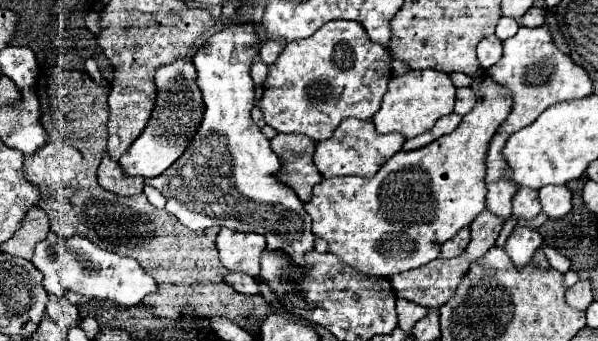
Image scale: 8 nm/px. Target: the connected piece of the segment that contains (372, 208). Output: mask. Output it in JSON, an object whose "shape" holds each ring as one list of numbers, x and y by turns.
{"shape":[[489,75,475,77,471,89,477,95,477,105,463,117,453,133,447,133,423,149,399,151,371,179,329,177,313,187,313,197,309,209,305,205,305,211,309,211,313,219,313,233,329,243,331,253,365,275,393,277,437,259,441,245,459,229,471,225,471,221,485,209,485,157,491,137,511,113,513,97,509,95,509,89,501,87]]}

